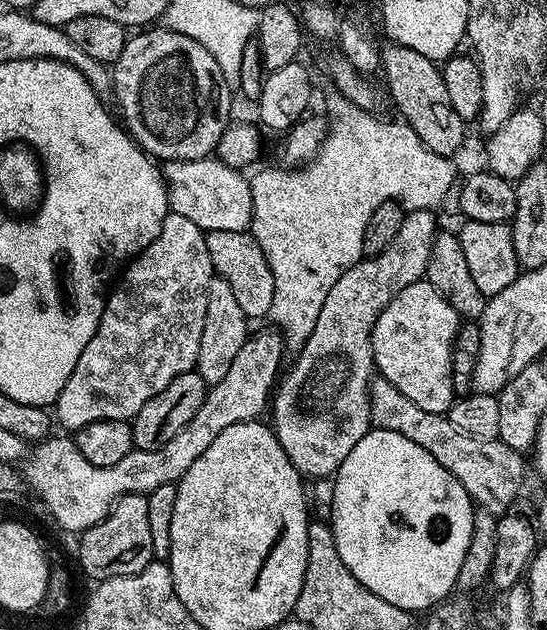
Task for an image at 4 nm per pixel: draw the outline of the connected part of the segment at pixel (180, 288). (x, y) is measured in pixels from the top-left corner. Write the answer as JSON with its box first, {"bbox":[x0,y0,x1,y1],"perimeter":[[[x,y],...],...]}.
{"bbox":[52,212,215,432],"perimeter":[[[173,212],[167,213],[160,236],[156,236],[156,240],[152,240],[152,244],[148,244],[148,248],[144,248],[142,253],[121,271],[120,277],[117,279],[118,287],[115,290],[113,287],[109,291],[106,307],[100,316],[100,324],[96,328],[96,336],[92,336],[92,340],[88,340],[88,348],[84,348],[80,360],[76,360],[76,368],[72,372],[72,376],[68,376],[68,384],[64,384],[58,401],[53,403],[52,414],[57,425],[59,422],[66,429],[63,431],[77,432],[96,420],[120,420],[121,418],[132,420],[136,416],[136,412],[140,412],[140,408],[144,408],[144,404],[148,404],[148,400],[152,400],[152,396],[164,392],[164,388],[168,388],[168,384],[172,384],[172,380],[176,380],[176,376],[187,374],[189,370],[195,369],[201,333],[204,329],[205,312],[208,307],[209,282],[213,277],[215,277],[215,273],[212,268],[212,260],[208,256],[204,231],[196,224],[192,224],[192,220],[186,219],[185,216]]]}

